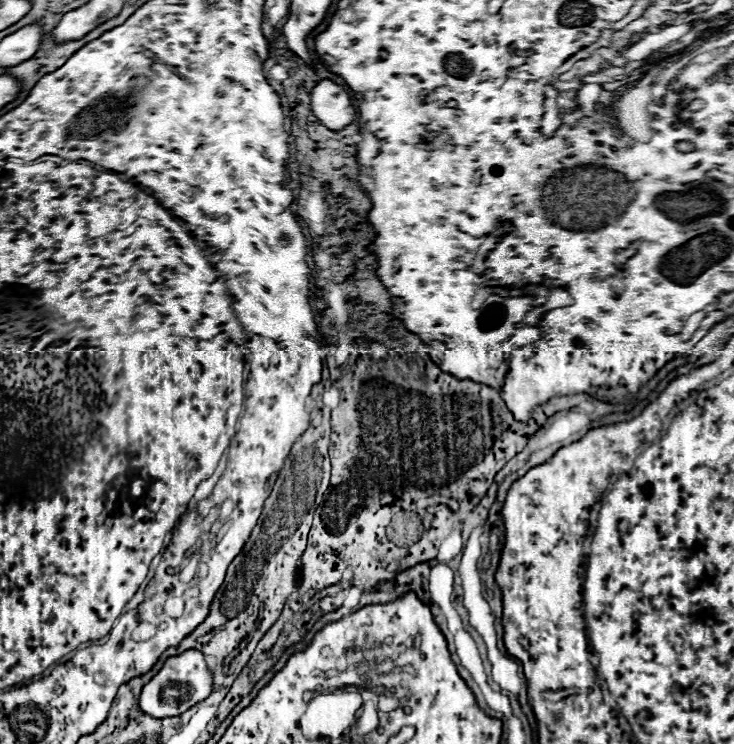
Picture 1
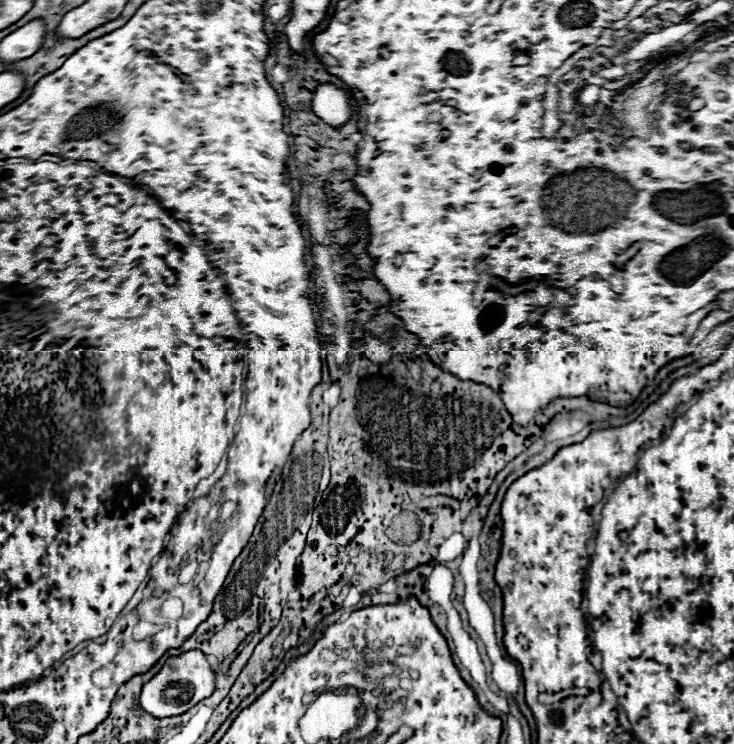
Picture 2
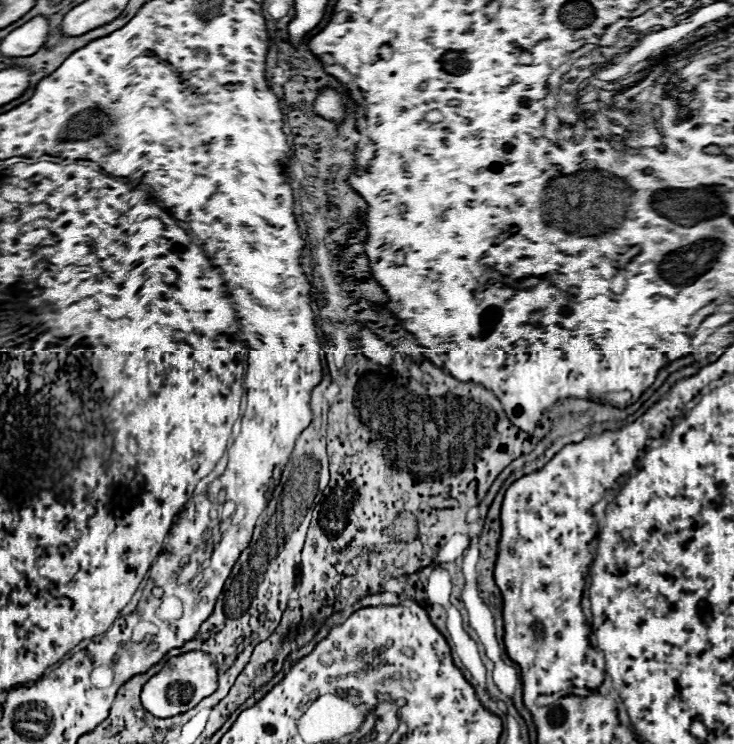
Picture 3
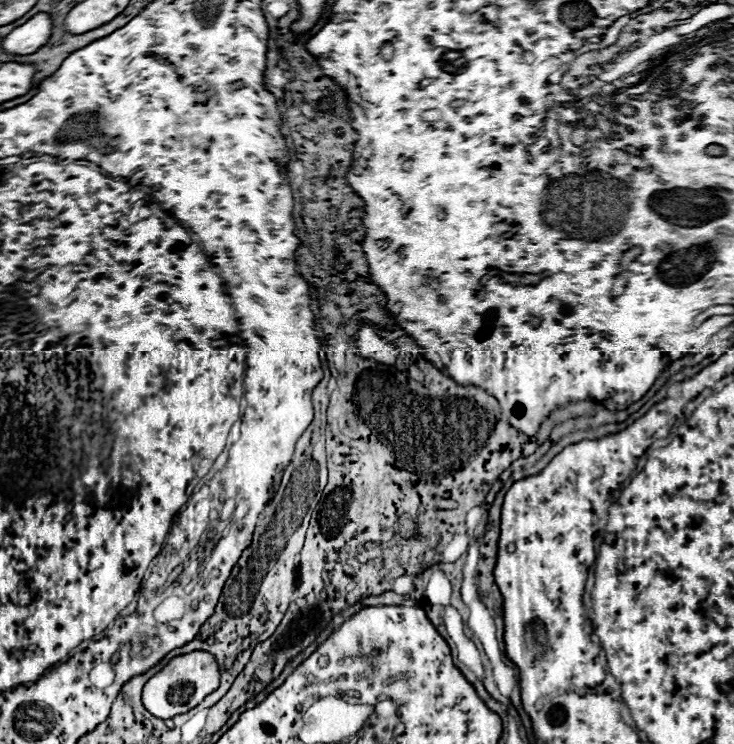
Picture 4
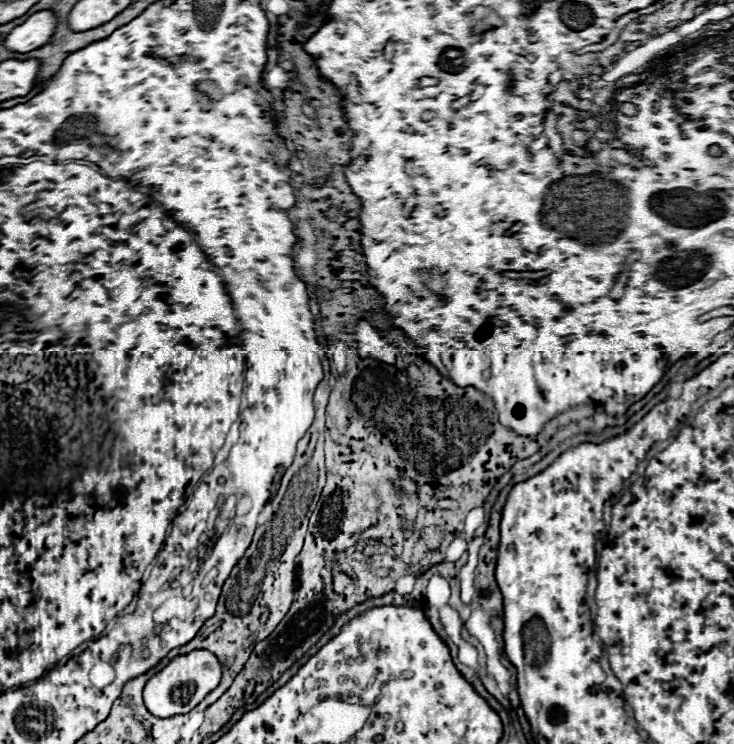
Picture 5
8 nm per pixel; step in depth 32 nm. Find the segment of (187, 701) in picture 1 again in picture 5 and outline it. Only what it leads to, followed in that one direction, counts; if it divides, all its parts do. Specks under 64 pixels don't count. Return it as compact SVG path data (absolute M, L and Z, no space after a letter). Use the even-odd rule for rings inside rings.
M194 650L184 656L176 656L166 668L162 668L158 674L154 674L146 688L144 688L144 704L146 708L160 718L170 718L176 714L186 714L196 704L204 700L206 694L210 694L222 678L222 666L216 658L216 654L208 650Z

